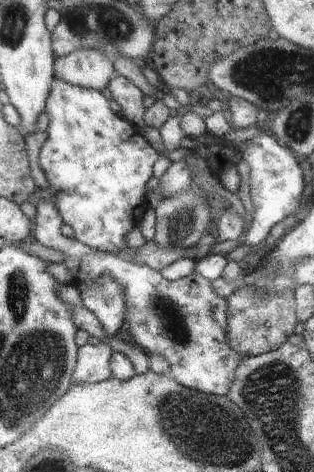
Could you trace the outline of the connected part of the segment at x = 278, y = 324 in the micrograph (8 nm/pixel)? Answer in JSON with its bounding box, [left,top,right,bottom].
[224,282,297,357]

